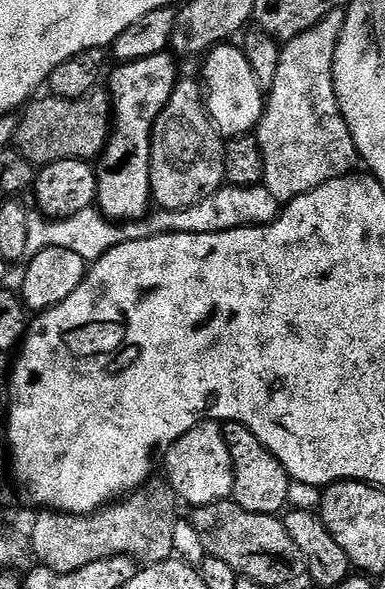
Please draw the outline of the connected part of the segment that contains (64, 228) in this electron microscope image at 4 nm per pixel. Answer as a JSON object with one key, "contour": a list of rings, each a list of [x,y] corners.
{"contour":[[[230,183],[224,184],[222,189],[209,195],[209,199],[193,203],[193,207],[159,209],[142,217],[140,221],[116,223],[104,217],[95,207],[81,211],[77,215],[69,215],[60,221],[35,211],[28,219],[27,252],[34,255],[49,247],[65,247],[65,251],[77,251],[77,255],[81,255],[83,261],[94,263],[101,259],[101,255],[105,255],[123,241],[140,241],[160,233],[220,233],[240,229],[246,225],[268,225],[280,212],[281,202],[269,192],[266,185],[241,187]]]}

